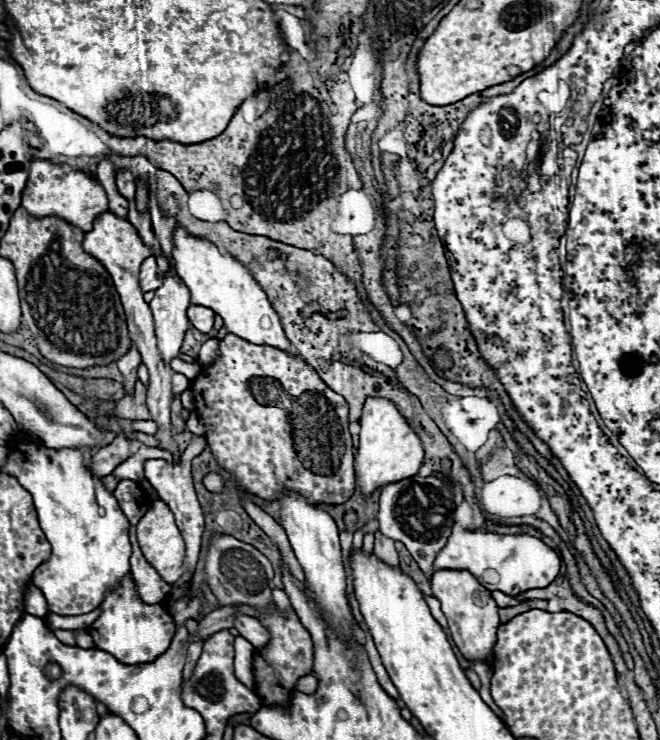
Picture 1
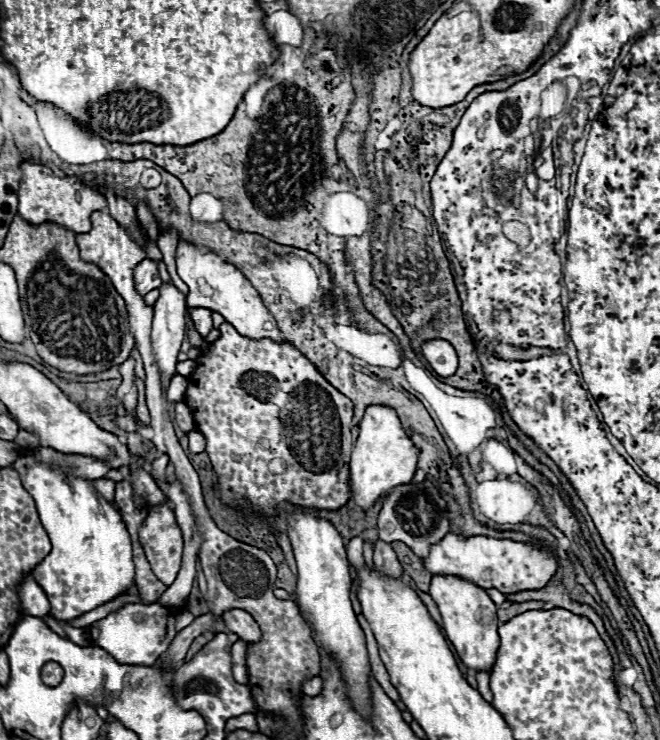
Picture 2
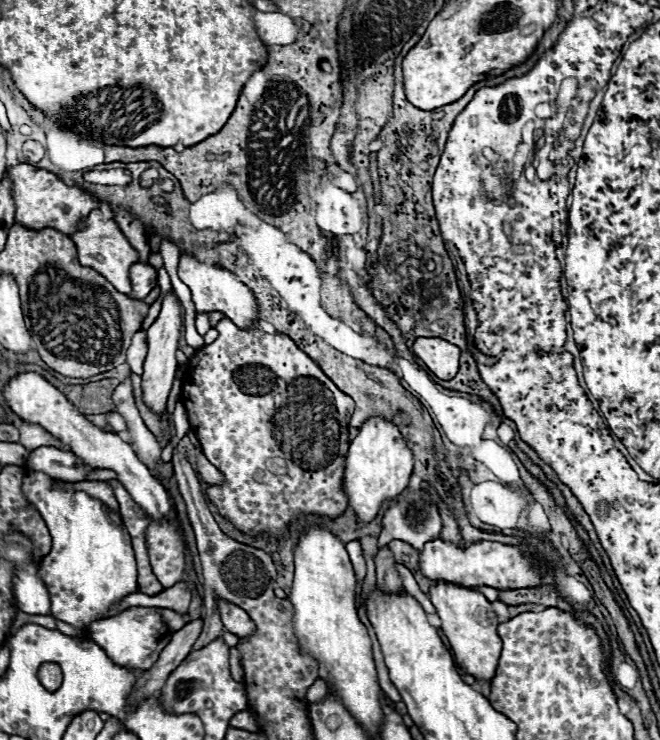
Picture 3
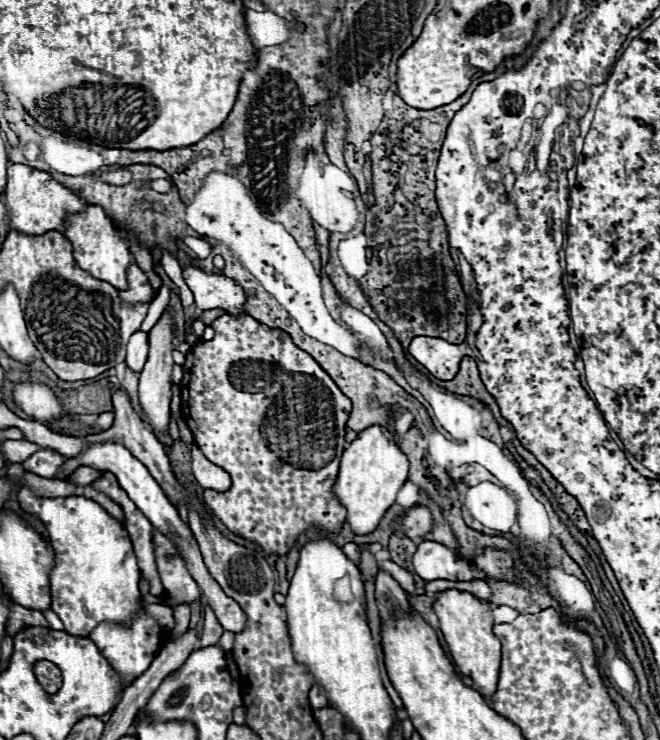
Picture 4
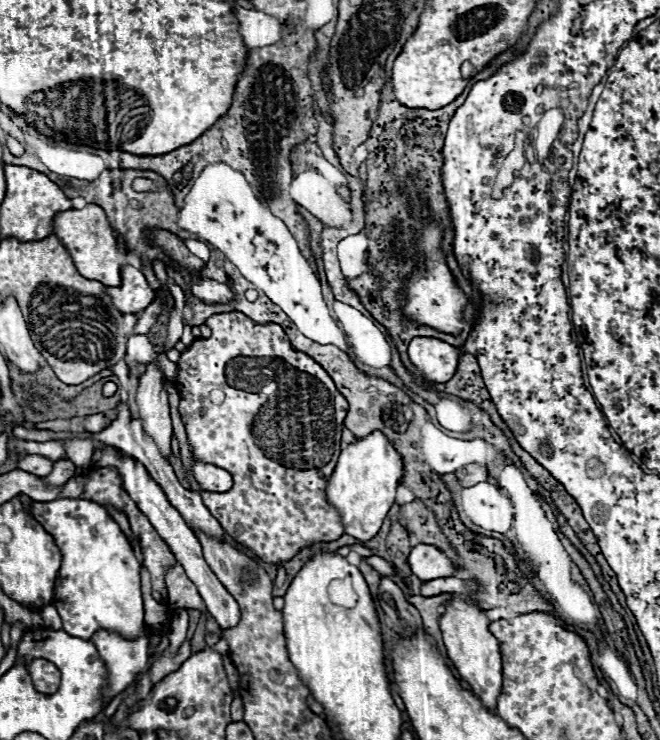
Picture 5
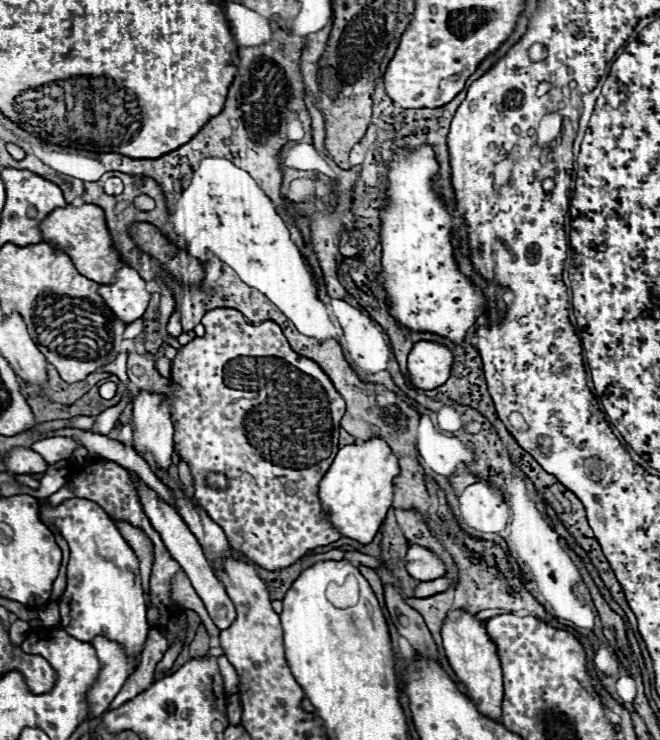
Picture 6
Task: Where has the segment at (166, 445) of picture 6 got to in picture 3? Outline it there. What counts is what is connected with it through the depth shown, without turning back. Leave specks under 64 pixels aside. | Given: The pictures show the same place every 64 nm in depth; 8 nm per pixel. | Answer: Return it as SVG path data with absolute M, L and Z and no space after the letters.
M170 292L170 294L166 294L166 298L162 302L162 310L160 310L156 322L146 330L146 334L148 334L148 356L146 356L144 374L142 374L142 400L152 410L152 414L156 414L160 420L166 414L166 402L168 402L168 396L170 396L170 390L172 390L174 372L178 368L174 354L178 350L180 326L182 326L180 302L178 302L176 294Z

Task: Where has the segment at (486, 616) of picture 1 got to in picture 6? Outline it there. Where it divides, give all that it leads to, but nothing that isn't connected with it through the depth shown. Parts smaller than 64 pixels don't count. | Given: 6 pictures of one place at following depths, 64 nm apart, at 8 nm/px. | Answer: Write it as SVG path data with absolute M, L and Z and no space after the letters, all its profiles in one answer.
M462 614L458 620L444 620L442 638L446 658L456 672L458 680L466 686L470 700L476 704L478 712L488 716L490 720L500 722L502 716L502 668L496 654L496 644L488 638L484 622L476 620L472 614Z

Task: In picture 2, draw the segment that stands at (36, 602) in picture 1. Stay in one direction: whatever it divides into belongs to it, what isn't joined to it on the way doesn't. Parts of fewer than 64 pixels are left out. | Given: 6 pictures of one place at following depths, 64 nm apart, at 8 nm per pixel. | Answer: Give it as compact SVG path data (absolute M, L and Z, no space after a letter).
M30 572L20 580L18 596L20 596L22 612L26 616L42 618L50 612L50 602L46 598L46 592L40 588L40 584L34 580L34 576Z

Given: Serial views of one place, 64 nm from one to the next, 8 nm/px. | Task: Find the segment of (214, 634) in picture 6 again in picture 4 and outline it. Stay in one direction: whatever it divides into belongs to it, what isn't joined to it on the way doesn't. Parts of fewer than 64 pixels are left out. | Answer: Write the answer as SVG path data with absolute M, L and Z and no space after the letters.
M154 532L156 540L156 562L158 562L158 572L162 578L162 584L166 592L172 598L172 604L192 604L200 600L200 590L192 576L188 576L188 570L184 568L184 560L180 560L174 544L168 540L168 536Z

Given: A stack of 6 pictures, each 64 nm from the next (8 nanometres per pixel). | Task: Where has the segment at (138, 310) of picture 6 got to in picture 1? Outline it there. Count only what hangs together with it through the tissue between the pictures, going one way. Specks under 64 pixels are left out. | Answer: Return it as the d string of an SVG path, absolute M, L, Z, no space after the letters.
M150 256L150 258L146 258L146 260L142 262L138 280L140 280L140 290L142 290L142 292L150 292L150 290L160 288L162 276L160 276L160 272L158 272L156 258L154 258L154 256Z

